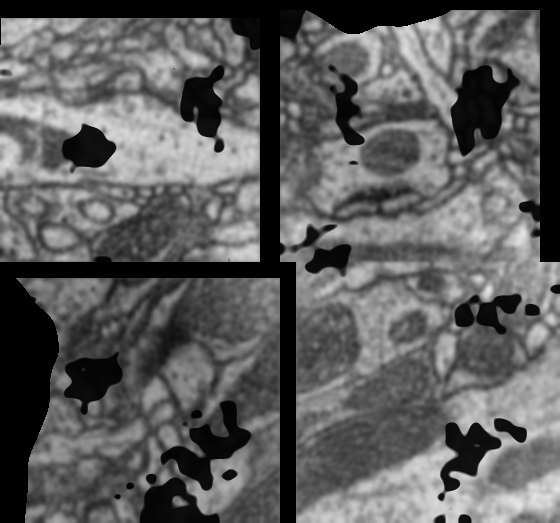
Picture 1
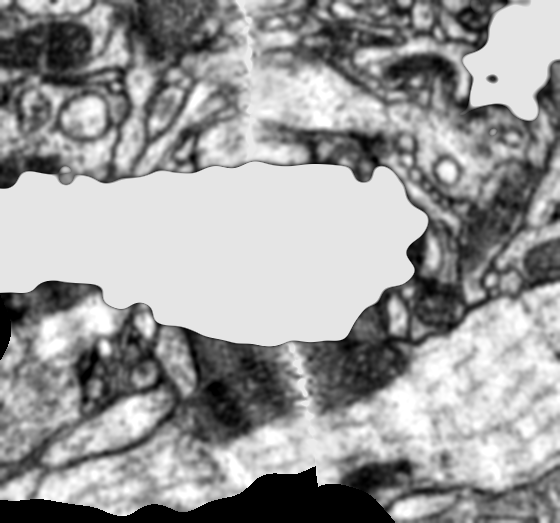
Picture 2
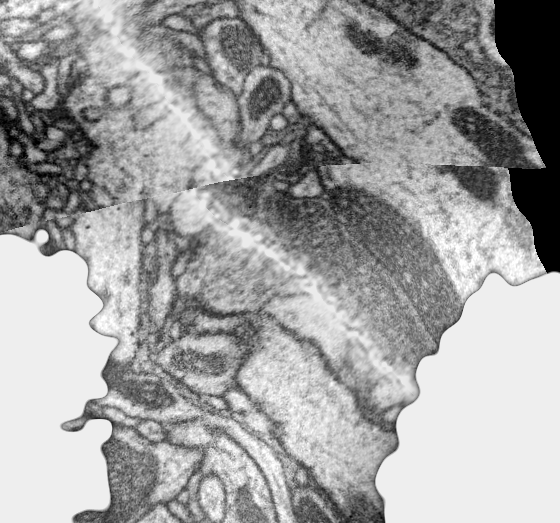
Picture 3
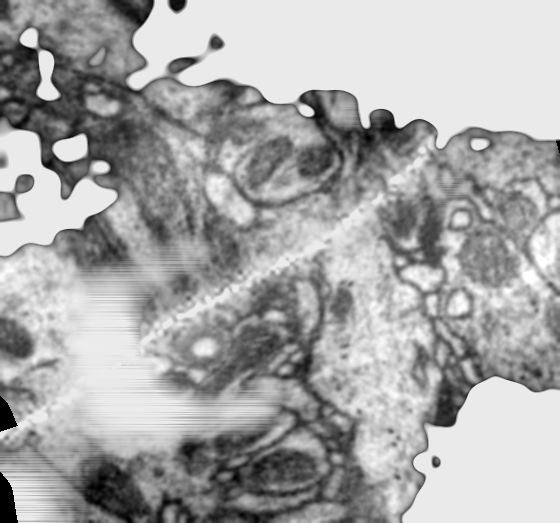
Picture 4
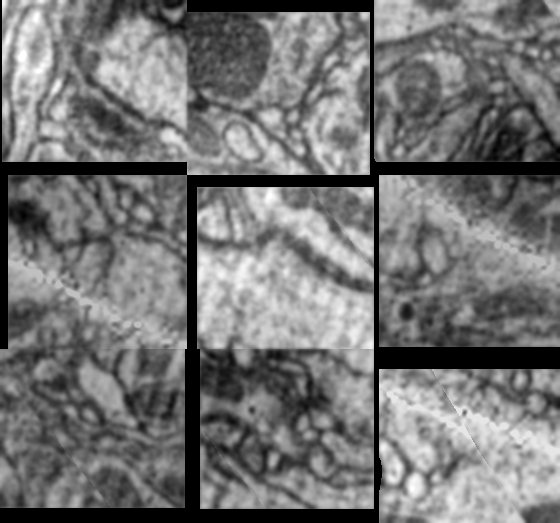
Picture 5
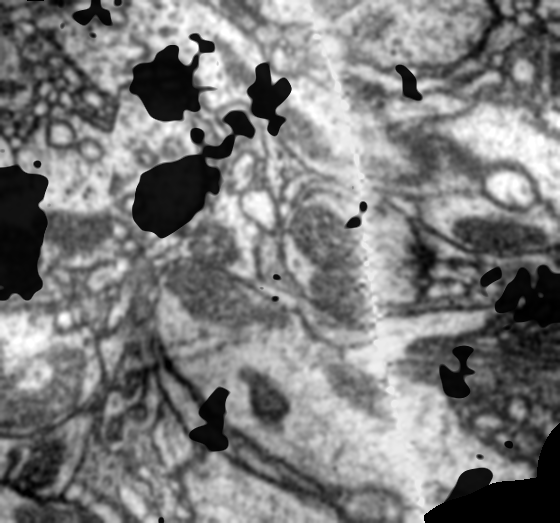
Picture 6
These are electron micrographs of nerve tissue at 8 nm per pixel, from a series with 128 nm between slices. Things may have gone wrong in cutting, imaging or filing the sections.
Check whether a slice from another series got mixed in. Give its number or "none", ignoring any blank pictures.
none

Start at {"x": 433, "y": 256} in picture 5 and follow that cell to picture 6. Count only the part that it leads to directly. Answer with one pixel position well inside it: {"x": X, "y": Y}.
{"x": 442, "y": 289}

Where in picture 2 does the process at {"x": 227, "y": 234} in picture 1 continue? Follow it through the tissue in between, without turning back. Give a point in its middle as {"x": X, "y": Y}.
{"x": 297, "y": 156}

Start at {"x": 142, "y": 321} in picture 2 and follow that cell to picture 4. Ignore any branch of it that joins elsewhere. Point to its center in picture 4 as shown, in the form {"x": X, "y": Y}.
{"x": 103, "y": 104}

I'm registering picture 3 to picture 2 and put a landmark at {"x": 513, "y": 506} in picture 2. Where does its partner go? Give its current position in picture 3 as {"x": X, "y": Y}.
{"x": 475, "y": 51}

